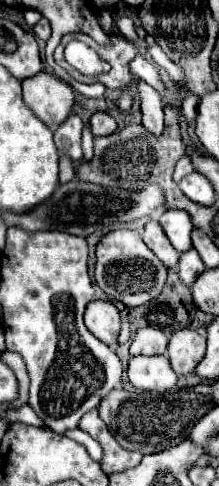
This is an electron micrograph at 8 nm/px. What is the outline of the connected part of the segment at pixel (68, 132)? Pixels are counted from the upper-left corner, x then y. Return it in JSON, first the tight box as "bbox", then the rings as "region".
{"bbox":[55,113,83,161],"region":[[[75,113],[69,115],[69,119],[59,125],[59,129],[55,129],[55,145],[57,145],[57,149],[71,155],[73,161],[83,159],[81,131],[83,131],[83,121]]]}

